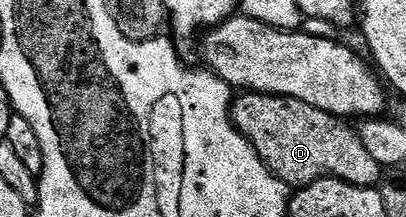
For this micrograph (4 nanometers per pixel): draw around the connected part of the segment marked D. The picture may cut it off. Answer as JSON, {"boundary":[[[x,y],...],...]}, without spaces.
{"boundary":[[[245,92],[234,101],[231,111],[237,131],[252,144],[255,152],[267,164],[269,171],[290,188],[300,188],[320,178],[347,180],[347,184],[377,186],[383,178],[383,168],[363,148],[363,140],[348,121],[311,108],[303,100],[284,98],[281,94]]]}

